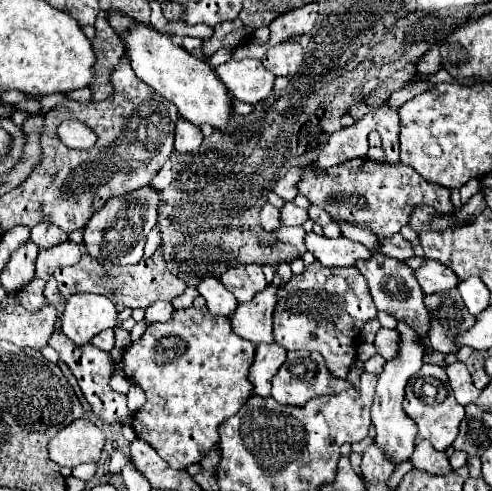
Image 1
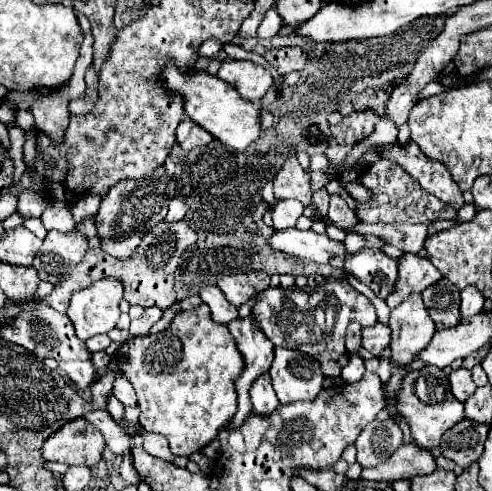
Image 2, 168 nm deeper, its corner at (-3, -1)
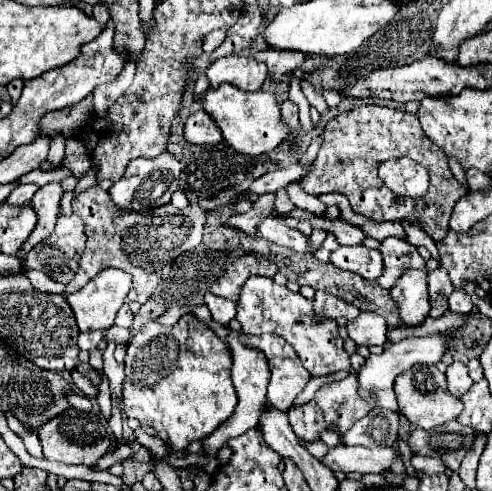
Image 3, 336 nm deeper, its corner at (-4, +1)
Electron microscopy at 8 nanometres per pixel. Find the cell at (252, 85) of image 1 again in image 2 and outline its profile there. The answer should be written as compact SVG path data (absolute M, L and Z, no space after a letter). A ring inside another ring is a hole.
M251 60L223 62L217 76L229 82L241 94L241 98L249 98L249 102L253 104L257 104L273 86L271 72Z

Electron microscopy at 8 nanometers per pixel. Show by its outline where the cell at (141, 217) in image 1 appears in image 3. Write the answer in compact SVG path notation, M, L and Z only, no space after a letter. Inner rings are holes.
M162 152L160 156L156 156L152 160L148 160L148 158L136 158L136 160L132 160L128 164L122 180L118 180L116 184L112 184L112 188L110 188L112 202L118 208L124 208L124 210L144 210L144 208L156 208L156 206L168 204L172 192L178 188L180 172L182 172L180 162L170 152Z

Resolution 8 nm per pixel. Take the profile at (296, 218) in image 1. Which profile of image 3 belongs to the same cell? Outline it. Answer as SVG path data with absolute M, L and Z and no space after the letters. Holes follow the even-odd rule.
M280 188L280 190L276 192L274 206L276 206L276 210L278 210L280 214L284 214L284 212L290 212L290 210L294 210L294 208L296 208L296 206L290 202L290 198L286 196L286 188Z

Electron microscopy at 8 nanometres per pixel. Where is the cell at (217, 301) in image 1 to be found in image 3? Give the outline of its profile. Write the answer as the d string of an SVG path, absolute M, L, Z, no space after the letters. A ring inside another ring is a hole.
M206 292L206 306L212 312L212 318L220 324L228 324L236 316L236 304L232 300L226 300L222 296L214 296L212 292Z

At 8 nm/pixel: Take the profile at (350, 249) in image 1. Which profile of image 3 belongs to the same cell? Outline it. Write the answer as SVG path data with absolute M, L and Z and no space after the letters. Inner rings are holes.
M268 216L266 220L258 222L258 234L278 246L286 246L286 248L294 248L296 252L308 252L308 236L304 236L300 230L296 228L288 228L284 222L280 222L278 218Z

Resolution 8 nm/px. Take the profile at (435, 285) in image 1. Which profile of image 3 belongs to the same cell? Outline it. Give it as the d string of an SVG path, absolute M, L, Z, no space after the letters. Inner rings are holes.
M386 238L380 242L380 252L382 252L382 262L384 262L384 272L378 276L378 284L386 290L394 286L398 276L408 270L408 268L426 268L424 258L418 254L416 246L408 244L406 240L400 238Z

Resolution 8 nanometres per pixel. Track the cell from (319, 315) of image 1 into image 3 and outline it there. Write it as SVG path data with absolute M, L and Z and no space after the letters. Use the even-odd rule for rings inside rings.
M250 276L236 302L236 320L242 324L246 334L278 334L296 350L304 368L312 376L328 376L338 370L350 370L350 356L344 350L344 340L338 334L338 324L334 320L324 320L320 324L312 322L312 302L300 294L290 292L286 286L276 284L272 278Z

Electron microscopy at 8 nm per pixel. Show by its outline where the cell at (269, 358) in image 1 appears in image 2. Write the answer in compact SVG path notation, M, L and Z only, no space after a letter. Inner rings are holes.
M269 372L261 374L261 378L257 378L257 382L251 386L251 402L255 414L271 414L279 406L277 396L273 394L273 386L269 382Z

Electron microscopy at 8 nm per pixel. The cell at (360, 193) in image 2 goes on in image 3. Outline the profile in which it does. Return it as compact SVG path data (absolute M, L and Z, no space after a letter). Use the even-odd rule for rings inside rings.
M376 104L338 114L324 126L320 152L312 164L312 170L300 180L300 184L308 194L314 196L324 192L340 192L350 200L350 206L356 214L376 222L408 220L408 224L422 228L434 242L446 236L452 208L468 192L468 188L464 188L452 176L448 156L422 132L416 114ZM398 156L408 156L428 170L430 188L422 200L396 196L382 184L382 180L378 180L378 166L388 158Z

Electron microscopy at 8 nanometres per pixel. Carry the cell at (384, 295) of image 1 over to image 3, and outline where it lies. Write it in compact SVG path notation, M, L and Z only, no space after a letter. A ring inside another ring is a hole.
M338 246L332 252L330 262L340 270L350 270L360 274L366 280L376 280L384 268L380 252L364 246Z

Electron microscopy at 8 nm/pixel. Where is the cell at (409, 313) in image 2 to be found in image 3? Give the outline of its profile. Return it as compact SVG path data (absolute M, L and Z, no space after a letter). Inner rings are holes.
M410 268L406 270L394 288L390 288L390 294L394 302L400 308L400 316L406 324L418 326L428 318L430 304L428 304L428 272Z

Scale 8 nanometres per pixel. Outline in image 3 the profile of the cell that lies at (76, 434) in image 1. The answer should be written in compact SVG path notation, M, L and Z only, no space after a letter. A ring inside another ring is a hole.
M96 406L90 412L66 408L62 416L56 416L54 420L42 424L42 428L38 428L36 434L40 438L44 458L54 462L64 462L64 464L94 466L110 448L110 438L106 434L106 418L98 412Z

